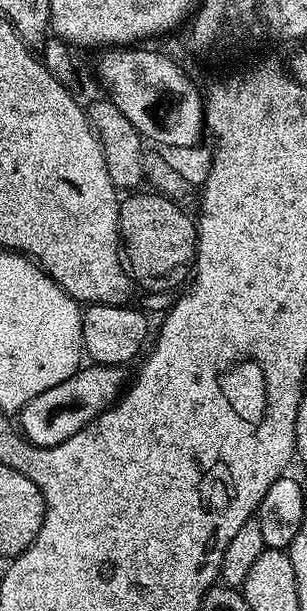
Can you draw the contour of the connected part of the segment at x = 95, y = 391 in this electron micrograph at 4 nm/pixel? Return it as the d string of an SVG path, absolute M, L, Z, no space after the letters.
M90 363L78 368L74 376L67 378L67 382L59 382L59 386L43 390L43 394L35 394L31 402L21 407L20 435L36 448L54 448L67 442L71 434L79 434L79 430L90 424L100 412L113 407L126 387L125 372L124 367L115 364Z

